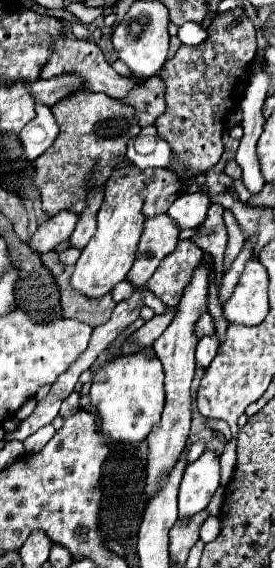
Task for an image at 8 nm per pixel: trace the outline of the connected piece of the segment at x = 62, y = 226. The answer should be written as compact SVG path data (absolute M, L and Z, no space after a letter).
M59 212L55 216L51 216L31 236L29 248L33 248L33 252L37 252L37 254L51 252L59 242L63 242L71 236L75 222L77 222L77 214L73 214L73 212Z

